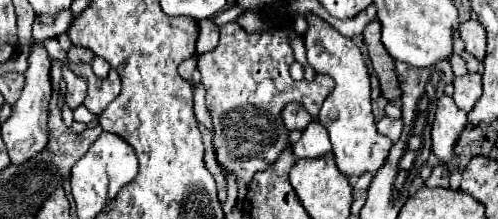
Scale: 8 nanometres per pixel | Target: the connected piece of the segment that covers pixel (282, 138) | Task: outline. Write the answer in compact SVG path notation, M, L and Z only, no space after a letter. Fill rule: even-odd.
M268 20L268 24L270 24L270 28L266 32L252 32L252 34L248 34L244 28L240 28L234 22L224 24L224 26L220 26L218 46L212 52L198 56L198 70L202 74L202 84L206 88L206 106L210 108L212 126L214 126L212 146L216 152L218 166L226 174L232 174L236 178L238 202L244 202L246 190L248 190L254 174L266 170L278 158L278 154L282 154L282 150L286 150L290 146L288 130L280 116L282 108L290 102L300 102L316 118L322 102L334 88L334 80L326 78L324 74L316 74L312 82L292 80L288 68L294 62L294 52L290 46L288 28L286 28L286 24L280 24L276 20Z

